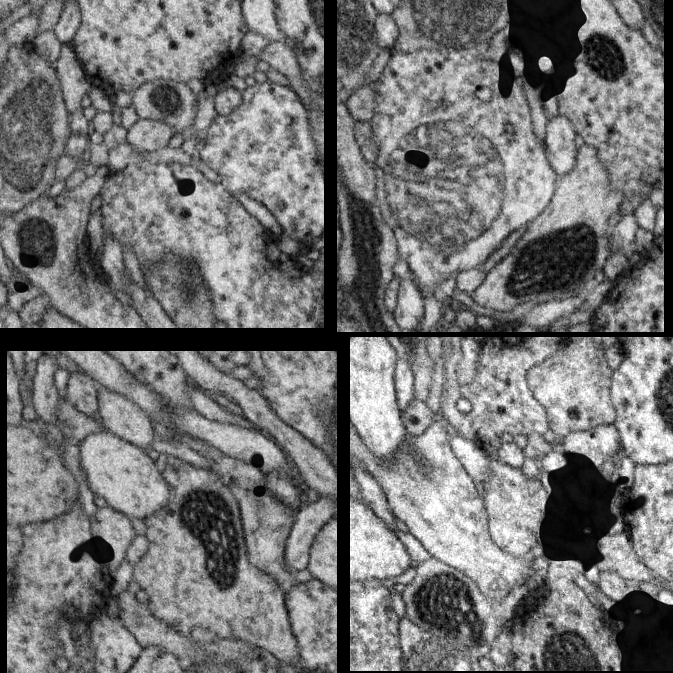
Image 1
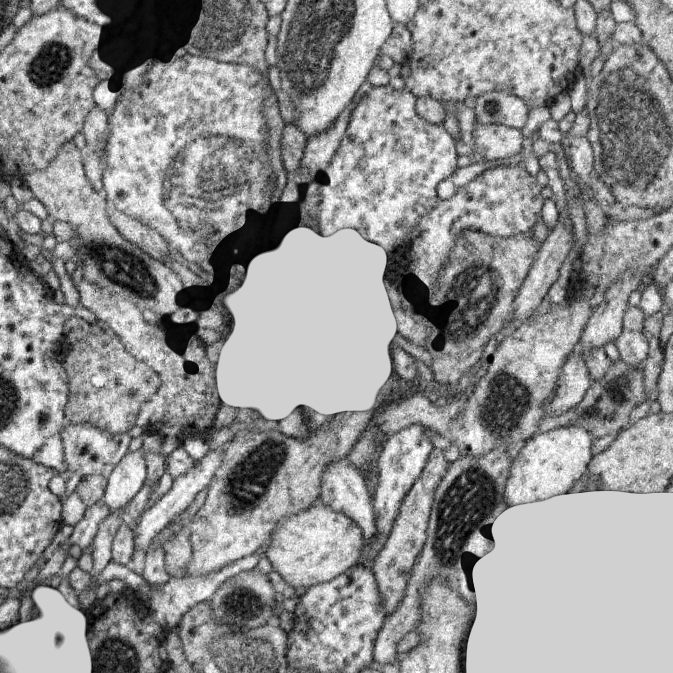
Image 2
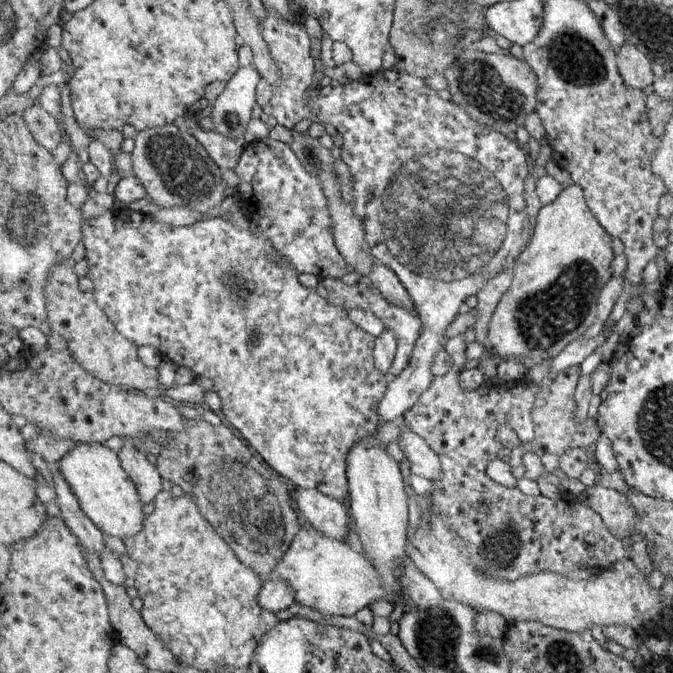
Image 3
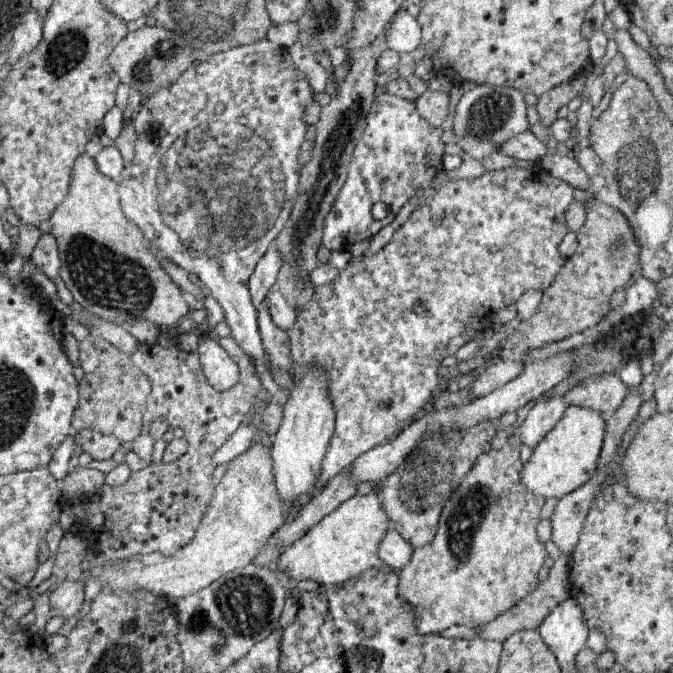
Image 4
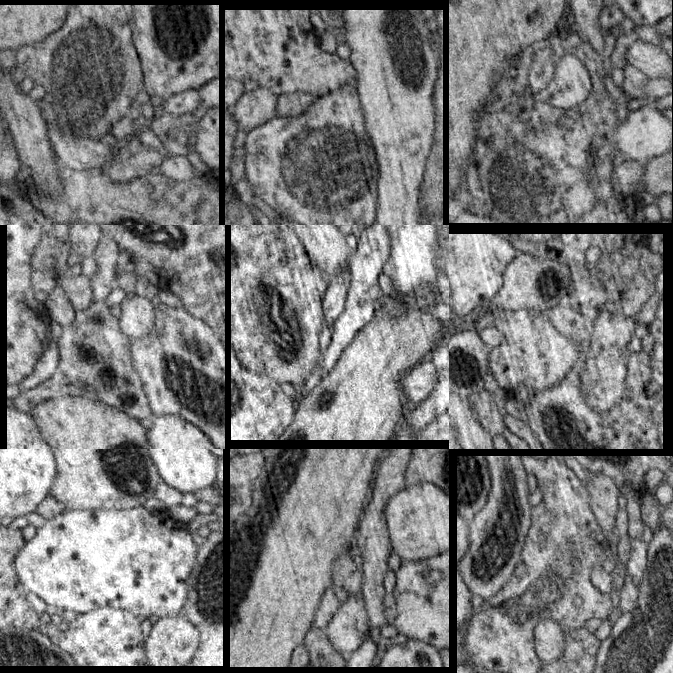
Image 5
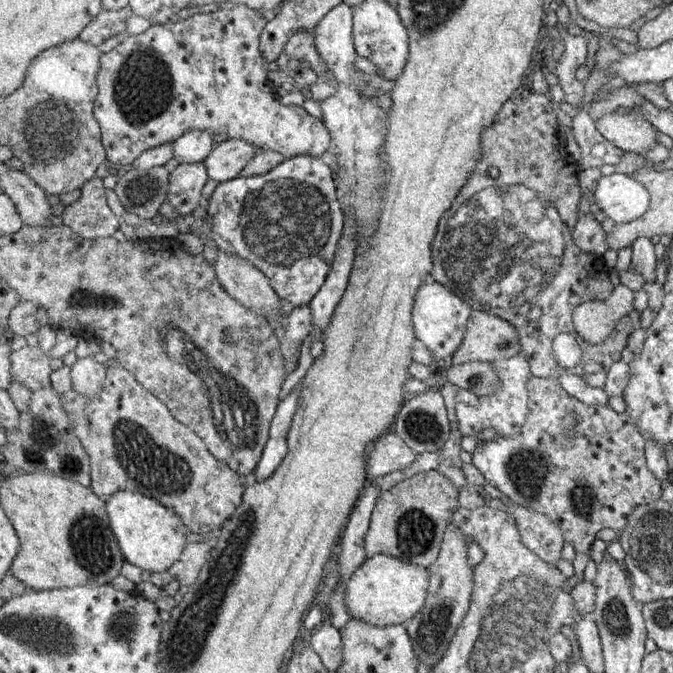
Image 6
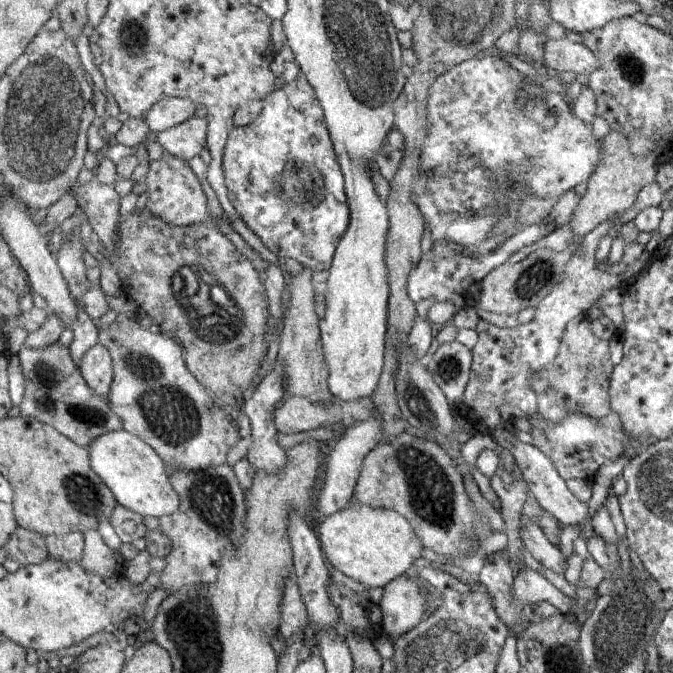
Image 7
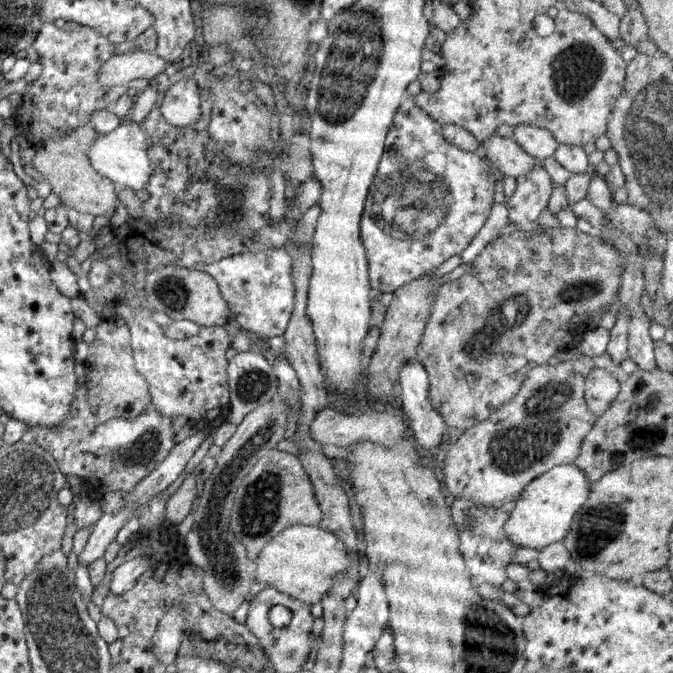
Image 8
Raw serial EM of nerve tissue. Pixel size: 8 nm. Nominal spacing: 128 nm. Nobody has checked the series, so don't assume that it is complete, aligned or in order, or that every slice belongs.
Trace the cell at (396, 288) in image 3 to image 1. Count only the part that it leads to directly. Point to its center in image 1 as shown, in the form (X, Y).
(410, 312)

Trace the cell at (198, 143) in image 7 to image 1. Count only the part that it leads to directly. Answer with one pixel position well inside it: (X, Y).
(146, 135)

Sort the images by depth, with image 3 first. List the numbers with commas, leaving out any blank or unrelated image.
3, 4, 1, 2, 7, 8, 5, 6

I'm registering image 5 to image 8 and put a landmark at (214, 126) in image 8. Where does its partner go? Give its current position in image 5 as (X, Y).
(535, 100)

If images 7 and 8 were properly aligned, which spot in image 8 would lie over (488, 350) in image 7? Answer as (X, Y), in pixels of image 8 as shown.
(210, 362)

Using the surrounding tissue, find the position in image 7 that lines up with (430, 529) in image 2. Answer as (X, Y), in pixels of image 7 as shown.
(242, 529)

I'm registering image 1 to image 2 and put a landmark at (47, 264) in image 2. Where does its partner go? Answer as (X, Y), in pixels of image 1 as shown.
(615, 259)

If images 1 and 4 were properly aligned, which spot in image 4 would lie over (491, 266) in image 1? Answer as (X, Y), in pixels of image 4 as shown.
(171, 271)

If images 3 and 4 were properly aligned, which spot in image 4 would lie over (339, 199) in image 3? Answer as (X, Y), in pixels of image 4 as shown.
(324, 165)

